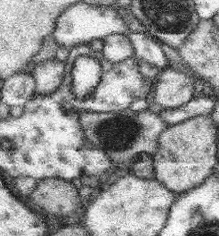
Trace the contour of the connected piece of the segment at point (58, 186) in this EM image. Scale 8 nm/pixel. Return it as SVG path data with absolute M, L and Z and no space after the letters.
M59 177L39 180L35 192L32 192L29 198L42 208L44 213L61 218L73 212L80 213L79 189L75 188L71 181Z

